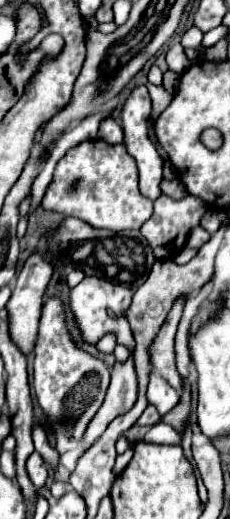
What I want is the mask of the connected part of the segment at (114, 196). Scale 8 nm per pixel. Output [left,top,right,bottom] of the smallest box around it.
[41,138,153,230]

